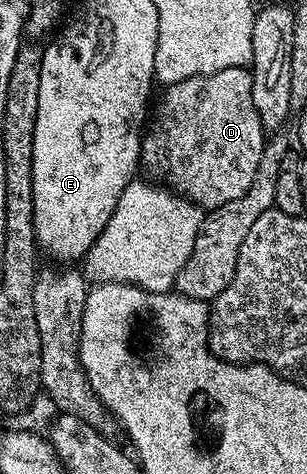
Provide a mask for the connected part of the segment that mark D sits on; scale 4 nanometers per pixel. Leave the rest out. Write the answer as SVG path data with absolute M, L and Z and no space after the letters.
M232 67L168 84L157 112L155 107L141 136L140 166L153 175L169 175L168 182L202 209L241 199L251 189L251 181L255 181L259 157L263 157L267 142L265 126L259 121L259 113L255 113L255 101L251 101L252 84L249 67Z

